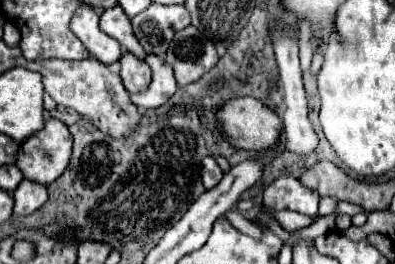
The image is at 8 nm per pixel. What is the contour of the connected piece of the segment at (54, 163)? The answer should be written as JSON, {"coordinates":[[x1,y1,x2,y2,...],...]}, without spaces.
{"coordinates":[[48,117,44,129,22,141,16,165,26,179,38,181,40,185,50,185,66,169,70,151,72,135,68,127,60,119]]}

